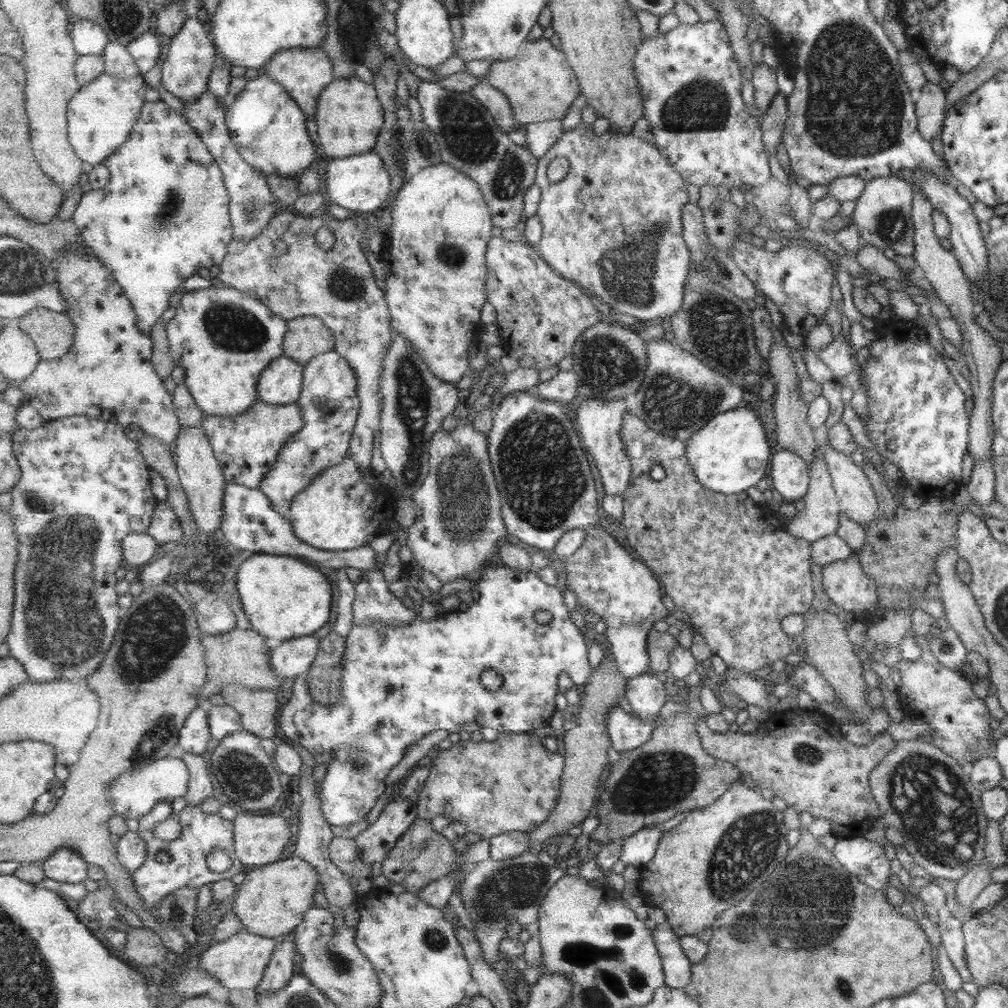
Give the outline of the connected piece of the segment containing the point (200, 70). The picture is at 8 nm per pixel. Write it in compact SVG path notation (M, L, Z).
M195 18L187 19L183 28L171 38L168 44L168 54L160 65L161 84L183 103L197 102L205 91L209 91L209 77L215 69L216 54L216 45L207 26Z

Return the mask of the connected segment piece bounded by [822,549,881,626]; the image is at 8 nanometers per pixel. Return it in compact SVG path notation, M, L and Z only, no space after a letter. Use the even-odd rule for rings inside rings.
M854 551L845 560L836 560L822 566L823 591L829 601L847 612L849 618L869 626L876 622L880 607L877 606L875 586L861 570L858 556Z

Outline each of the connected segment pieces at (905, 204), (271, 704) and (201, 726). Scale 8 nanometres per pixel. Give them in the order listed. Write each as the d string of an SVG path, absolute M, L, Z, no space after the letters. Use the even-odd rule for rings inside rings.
M893 175L864 182L863 191L856 198L851 221L857 226L857 232L866 245L881 251L888 248L894 251L895 255L912 255L914 231L910 219L912 194L912 185Z
M239 684L223 686L226 704L241 715L243 727L259 739L277 736L280 730L279 696L276 690L255 690Z
M198 706L188 716L184 729L180 731L179 752L205 754L211 738L213 736L209 728L208 710L205 707Z

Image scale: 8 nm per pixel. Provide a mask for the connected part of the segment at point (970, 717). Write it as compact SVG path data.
M933 656L929 658L919 658L913 661L901 660L897 663L896 670L900 674L901 684L896 690L896 697L900 704L900 710L907 719L925 722L930 729L927 738L931 744L935 745L942 753L947 754L956 760L961 766L963 763L972 763L975 759L994 756L994 744L991 737L993 730L989 728L989 717L985 703L971 691L971 682L968 681L961 672L945 669Z

